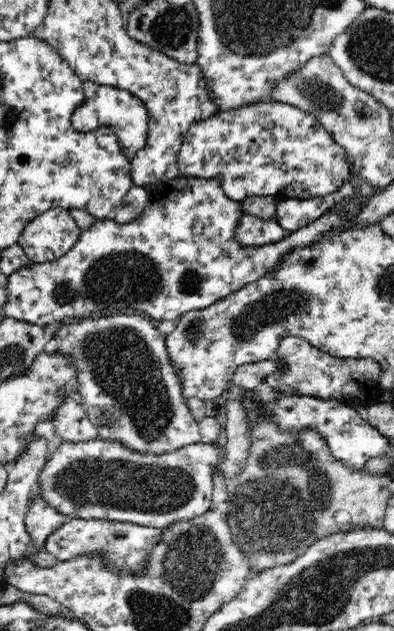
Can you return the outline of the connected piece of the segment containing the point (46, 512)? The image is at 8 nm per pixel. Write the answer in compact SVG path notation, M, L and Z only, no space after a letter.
M38 495L30 500L30 509L25 518L27 533L31 536L34 551L44 549L44 543L47 541L47 535L51 531L59 529L70 517L59 513L55 508L49 507Z

